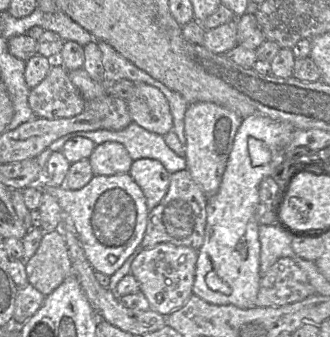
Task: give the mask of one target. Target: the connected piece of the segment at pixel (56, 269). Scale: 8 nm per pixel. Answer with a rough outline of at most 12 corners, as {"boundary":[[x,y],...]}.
{"boundary":[[44,232],[25,262],[28,282],[49,295],[71,273],[62,232]]}

